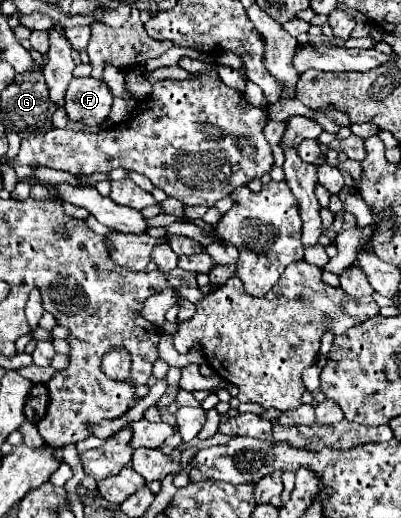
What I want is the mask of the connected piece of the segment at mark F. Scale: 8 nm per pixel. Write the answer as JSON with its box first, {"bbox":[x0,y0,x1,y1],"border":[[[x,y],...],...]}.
{"bbox":[66,76,112,126],"border":[[[92,76],[74,78],[66,90],[68,118],[86,126],[98,126],[112,108],[110,88]]]}

